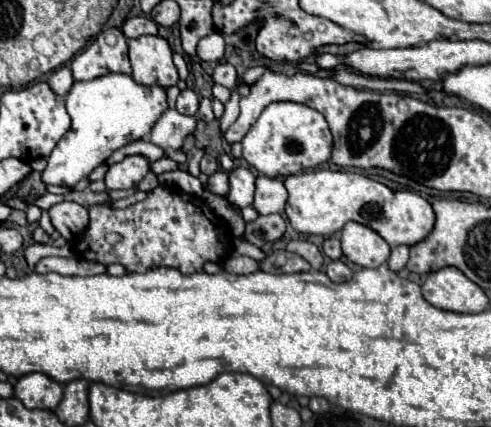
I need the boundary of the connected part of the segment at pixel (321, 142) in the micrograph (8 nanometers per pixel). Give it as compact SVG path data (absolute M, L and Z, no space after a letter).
M274 102L264 108L242 140L242 158L270 178L286 178L314 168L330 158L332 134L324 116L304 104Z

